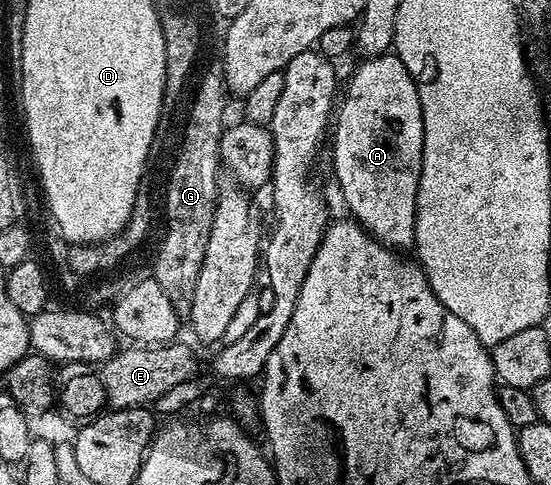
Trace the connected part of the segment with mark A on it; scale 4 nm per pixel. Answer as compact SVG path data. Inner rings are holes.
M395 53L374 55L363 62L348 88L343 88L334 115L332 171L345 205L352 210L351 218L385 247L411 248L416 241L416 198L424 144L418 89Z

